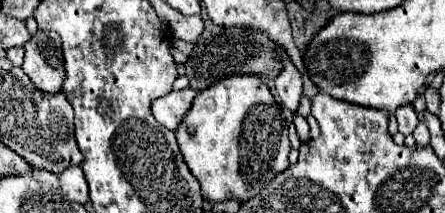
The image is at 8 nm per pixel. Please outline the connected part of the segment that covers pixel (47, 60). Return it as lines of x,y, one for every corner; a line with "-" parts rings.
38,30
24,46
24,72
46,94
60,94
64,84
62,42
56,32

